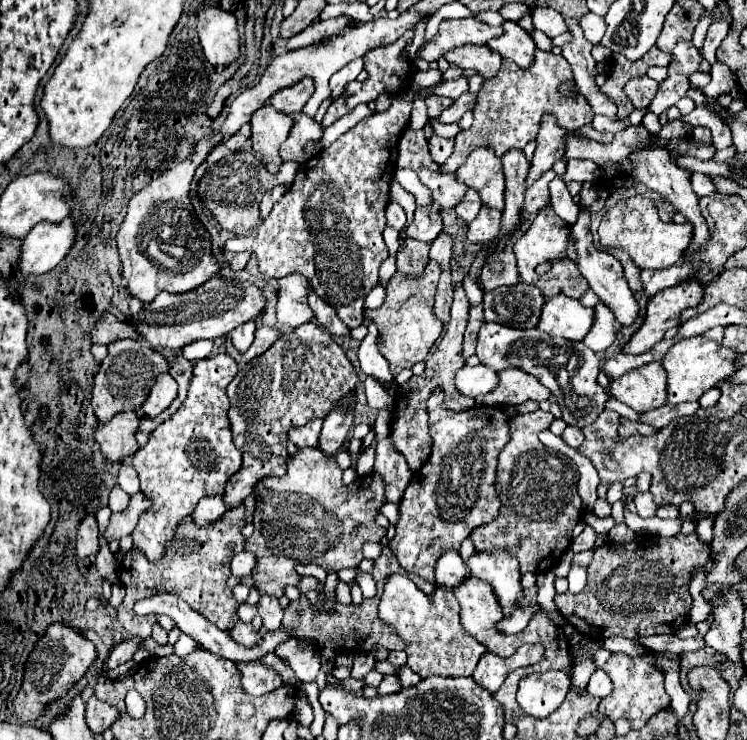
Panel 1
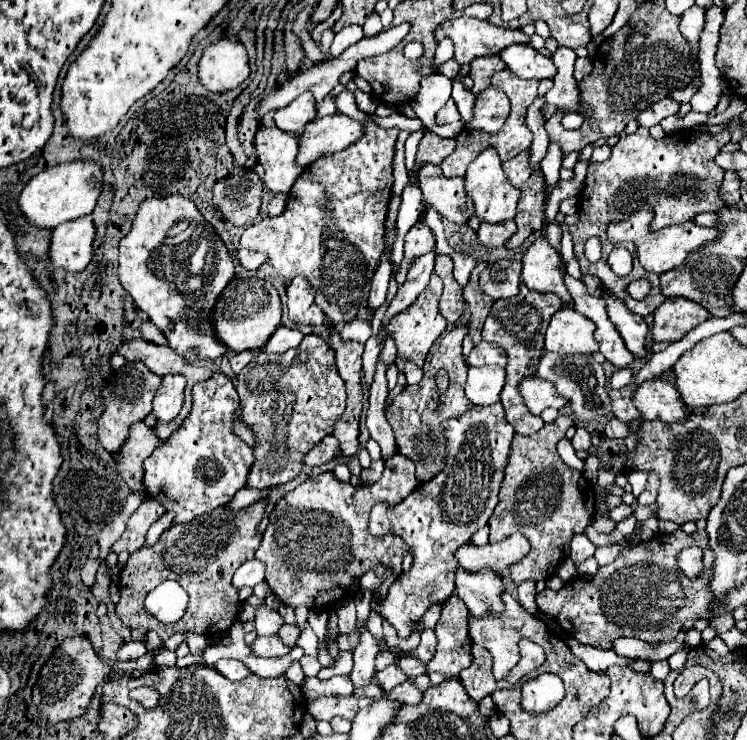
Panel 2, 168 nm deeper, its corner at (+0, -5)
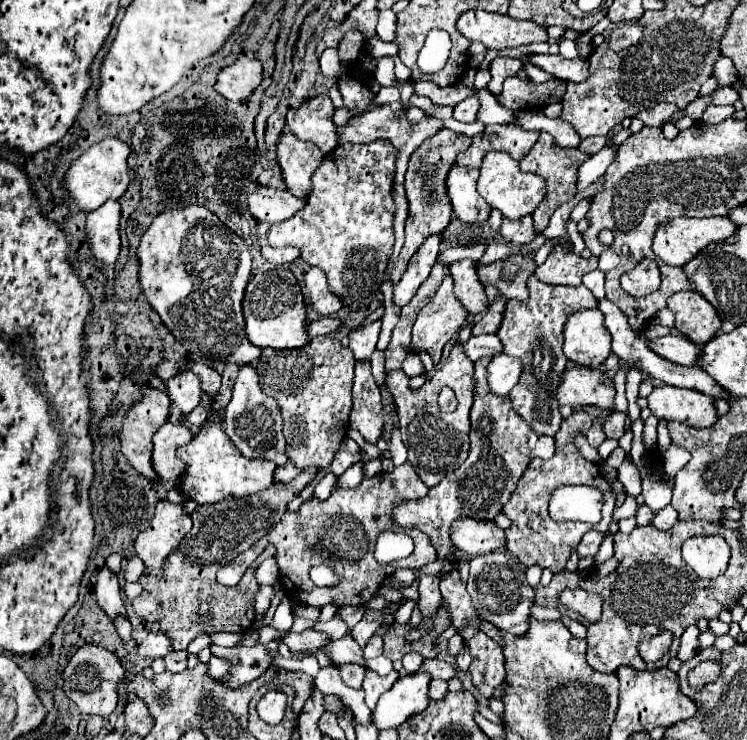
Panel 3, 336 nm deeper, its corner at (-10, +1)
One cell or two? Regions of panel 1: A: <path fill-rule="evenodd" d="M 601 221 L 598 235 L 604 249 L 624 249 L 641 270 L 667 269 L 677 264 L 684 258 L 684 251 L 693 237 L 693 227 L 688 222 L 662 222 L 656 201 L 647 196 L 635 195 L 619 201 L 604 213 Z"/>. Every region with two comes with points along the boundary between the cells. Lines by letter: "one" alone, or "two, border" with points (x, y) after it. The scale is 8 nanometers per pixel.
A: one

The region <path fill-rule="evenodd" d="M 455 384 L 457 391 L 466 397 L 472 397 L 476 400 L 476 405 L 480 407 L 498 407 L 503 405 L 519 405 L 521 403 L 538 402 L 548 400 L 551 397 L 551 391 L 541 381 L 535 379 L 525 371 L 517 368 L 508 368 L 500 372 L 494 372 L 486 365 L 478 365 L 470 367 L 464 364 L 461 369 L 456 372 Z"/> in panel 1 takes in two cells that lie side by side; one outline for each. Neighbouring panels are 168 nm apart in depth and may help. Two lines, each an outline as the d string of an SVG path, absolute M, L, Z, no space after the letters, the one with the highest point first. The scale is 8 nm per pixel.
M464 364L461 369L456 372L455 384L457 391L466 397L478 397L490 393L497 387L497 372L486 367L486 365L478 365L470 367Z
M508 368L497 372L497 375L497 387L486 395L475 397L477 406L519 405L528 400L540 403L551 397L550 389L525 371Z

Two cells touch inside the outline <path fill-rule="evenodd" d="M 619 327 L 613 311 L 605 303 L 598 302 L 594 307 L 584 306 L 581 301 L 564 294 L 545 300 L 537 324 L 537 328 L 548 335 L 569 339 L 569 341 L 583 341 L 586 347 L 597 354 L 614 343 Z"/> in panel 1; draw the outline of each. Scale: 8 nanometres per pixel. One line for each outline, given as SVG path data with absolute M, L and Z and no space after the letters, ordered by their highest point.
M558 294L551 299L545 300L537 328L554 337L569 339L569 341L583 341L593 322L593 307L584 306L581 301L568 297L568 295Z
M596 303L593 311L594 322L583 342L586 347L598 354L599 351L605 351L614 343L620 326L613 311L605 303Z

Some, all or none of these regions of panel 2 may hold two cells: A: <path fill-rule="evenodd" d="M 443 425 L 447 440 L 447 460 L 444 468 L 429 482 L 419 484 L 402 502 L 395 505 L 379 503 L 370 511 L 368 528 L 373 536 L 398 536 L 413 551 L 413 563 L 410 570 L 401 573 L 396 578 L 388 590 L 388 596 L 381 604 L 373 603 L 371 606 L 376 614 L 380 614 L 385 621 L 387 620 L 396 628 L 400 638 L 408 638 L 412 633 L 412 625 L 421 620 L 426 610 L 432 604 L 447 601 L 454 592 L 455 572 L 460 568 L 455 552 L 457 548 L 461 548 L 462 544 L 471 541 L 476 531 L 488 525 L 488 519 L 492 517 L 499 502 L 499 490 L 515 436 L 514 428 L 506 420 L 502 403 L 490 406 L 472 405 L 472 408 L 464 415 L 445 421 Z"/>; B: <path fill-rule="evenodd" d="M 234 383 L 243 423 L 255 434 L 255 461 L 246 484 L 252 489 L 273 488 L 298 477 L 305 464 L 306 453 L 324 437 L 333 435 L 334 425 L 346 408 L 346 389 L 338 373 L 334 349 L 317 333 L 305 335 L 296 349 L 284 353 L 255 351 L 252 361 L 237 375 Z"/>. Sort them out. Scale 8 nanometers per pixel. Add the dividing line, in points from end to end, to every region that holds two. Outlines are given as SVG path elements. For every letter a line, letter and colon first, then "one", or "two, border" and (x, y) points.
A: one
B: one

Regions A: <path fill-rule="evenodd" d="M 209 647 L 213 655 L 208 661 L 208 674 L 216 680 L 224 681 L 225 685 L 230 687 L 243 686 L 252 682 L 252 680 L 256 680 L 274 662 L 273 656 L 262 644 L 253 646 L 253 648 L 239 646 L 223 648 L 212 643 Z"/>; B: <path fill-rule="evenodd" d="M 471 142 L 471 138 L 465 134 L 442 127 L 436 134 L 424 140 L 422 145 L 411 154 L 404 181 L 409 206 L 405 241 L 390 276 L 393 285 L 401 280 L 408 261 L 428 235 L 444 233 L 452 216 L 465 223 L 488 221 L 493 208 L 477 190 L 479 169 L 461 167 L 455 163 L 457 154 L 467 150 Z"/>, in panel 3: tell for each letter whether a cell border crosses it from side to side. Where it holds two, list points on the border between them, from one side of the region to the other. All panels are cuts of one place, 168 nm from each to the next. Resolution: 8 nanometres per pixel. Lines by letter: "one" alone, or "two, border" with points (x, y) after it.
A: two, border (213, 655), (219, 655), (231, 664), (229, 675), (223, 680)
B: two, border (454, 162), (449, 168), (444, 182), (453, 215)

